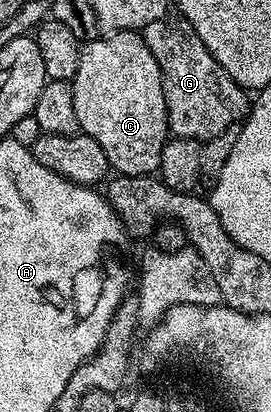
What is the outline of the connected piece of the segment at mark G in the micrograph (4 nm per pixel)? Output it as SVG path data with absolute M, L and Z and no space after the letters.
M167 16L152 20L152 24L145 26L140 33L162 69L168 122L173 137L195 138L204 143L212 136L220 136L224 128L239 125L250 113L251 95L236 84L220 64L216 64L204 40L196 36L196 28L192 28L185 18Z

